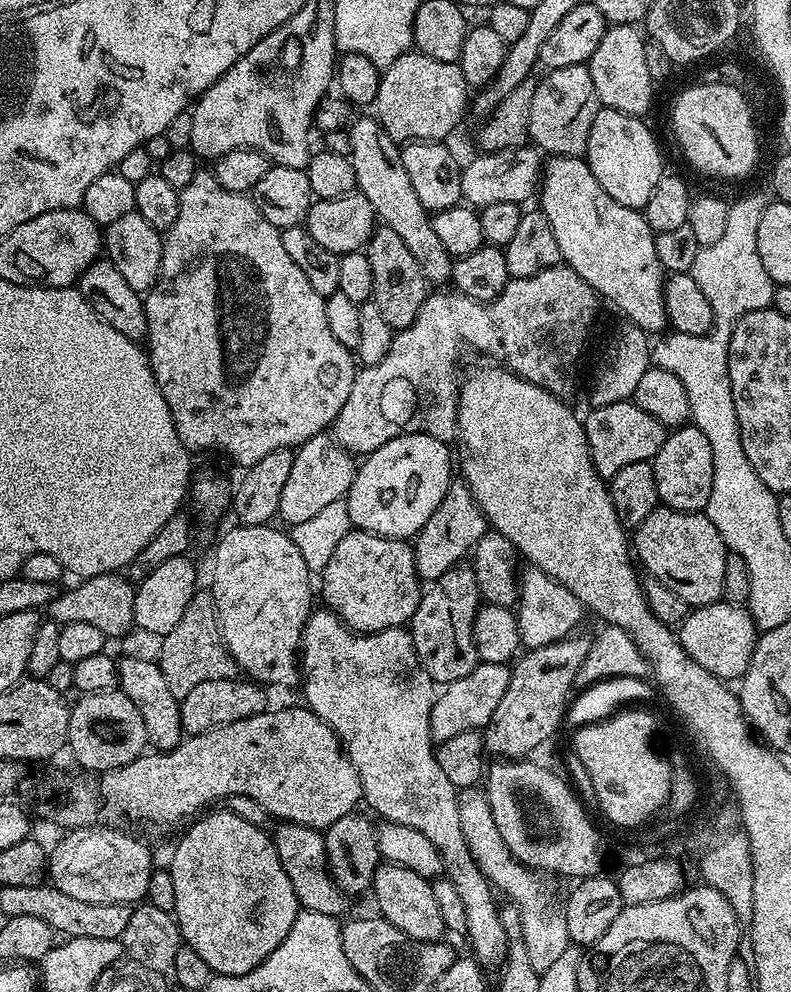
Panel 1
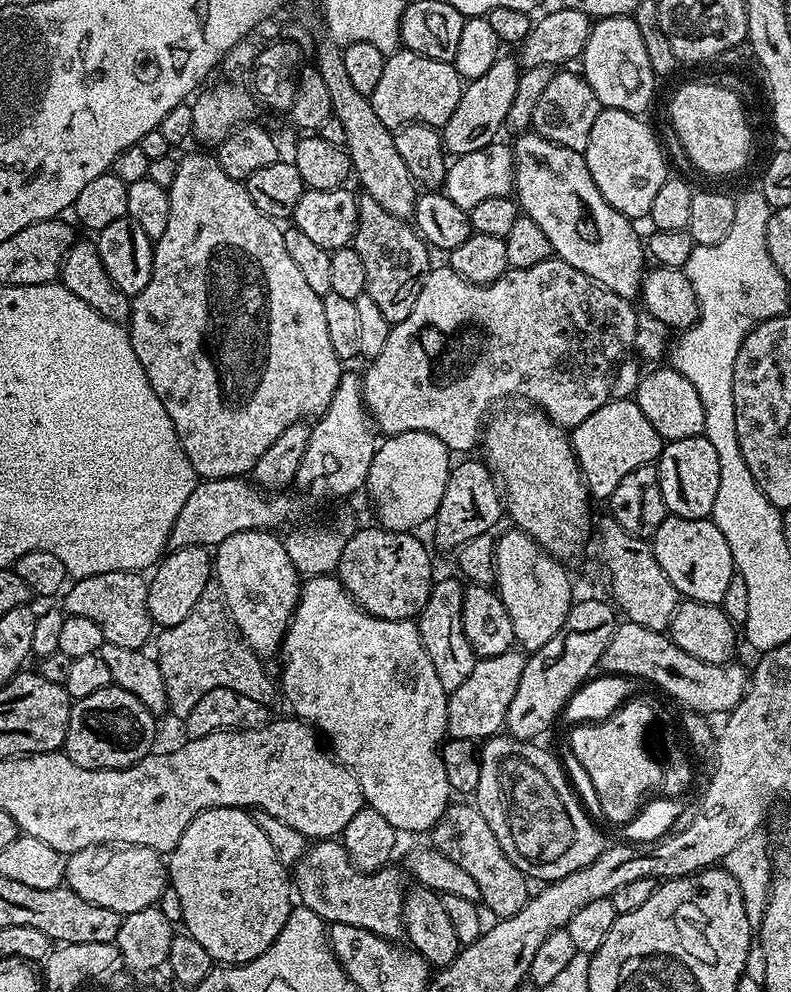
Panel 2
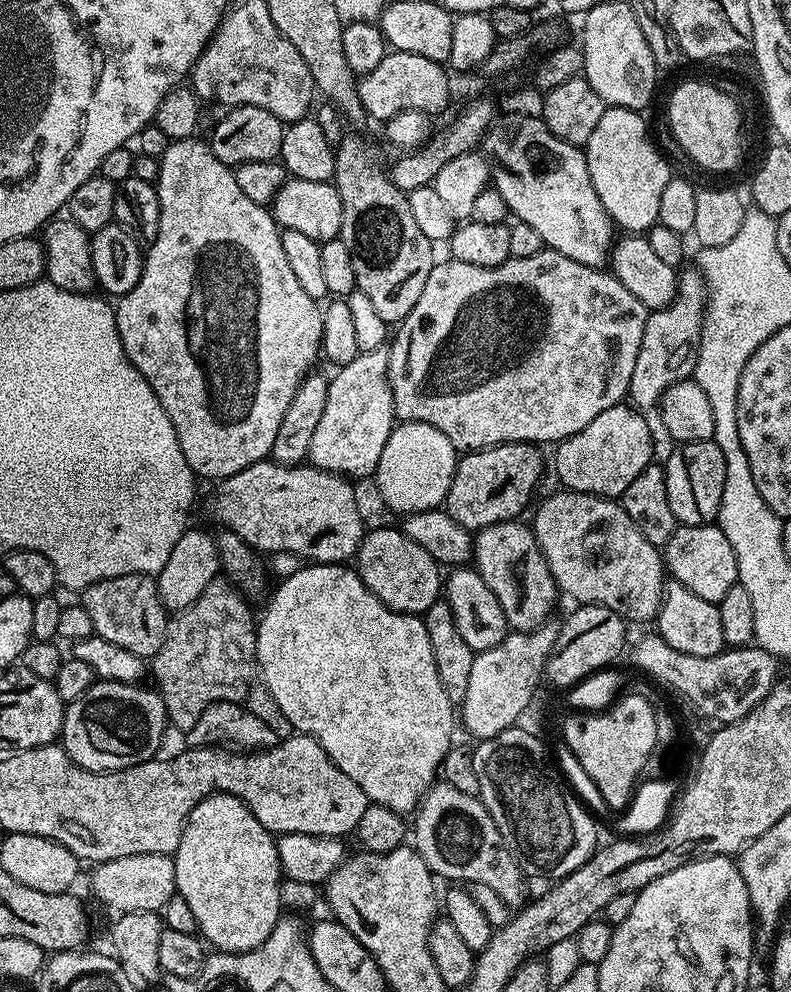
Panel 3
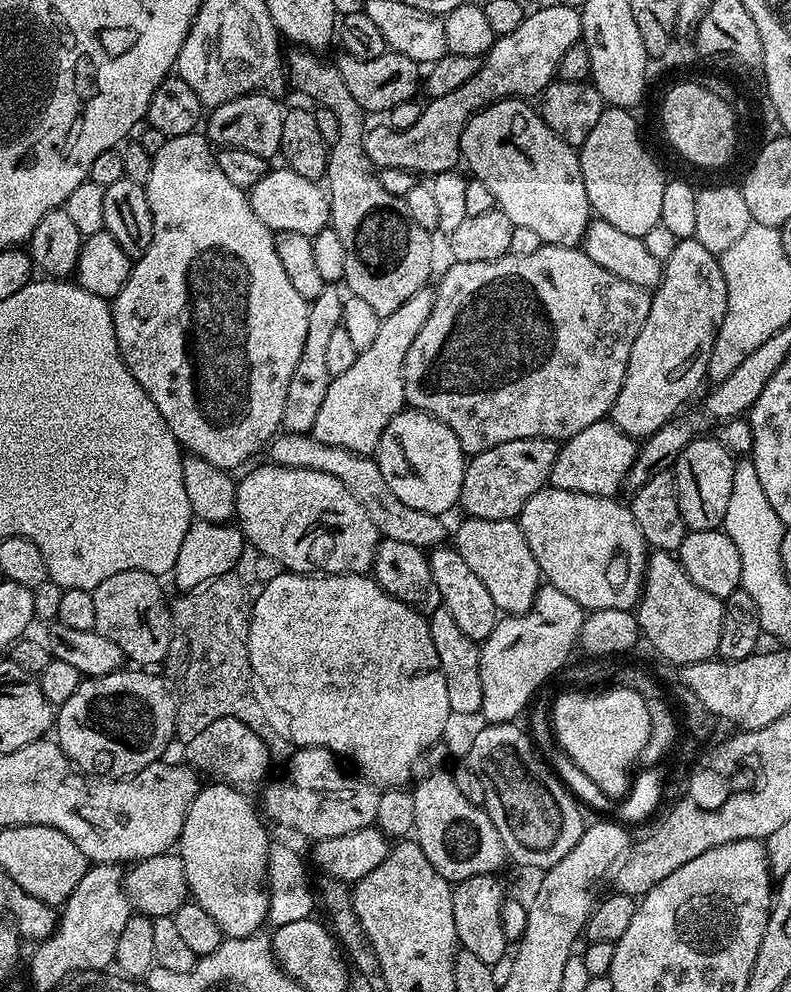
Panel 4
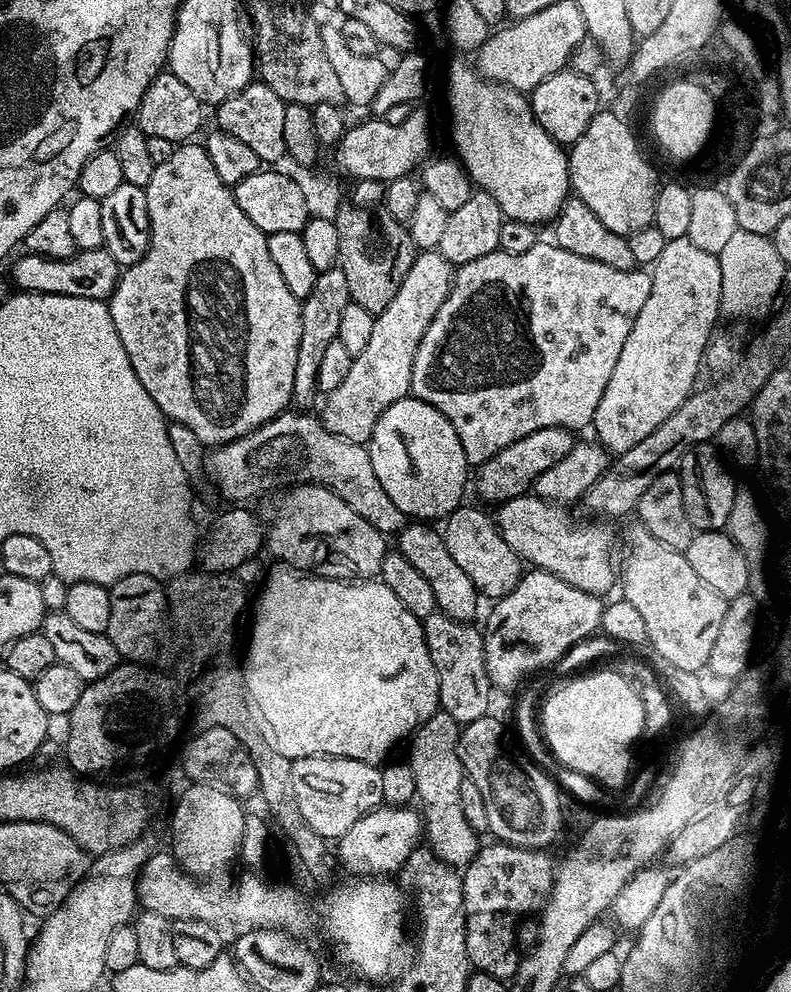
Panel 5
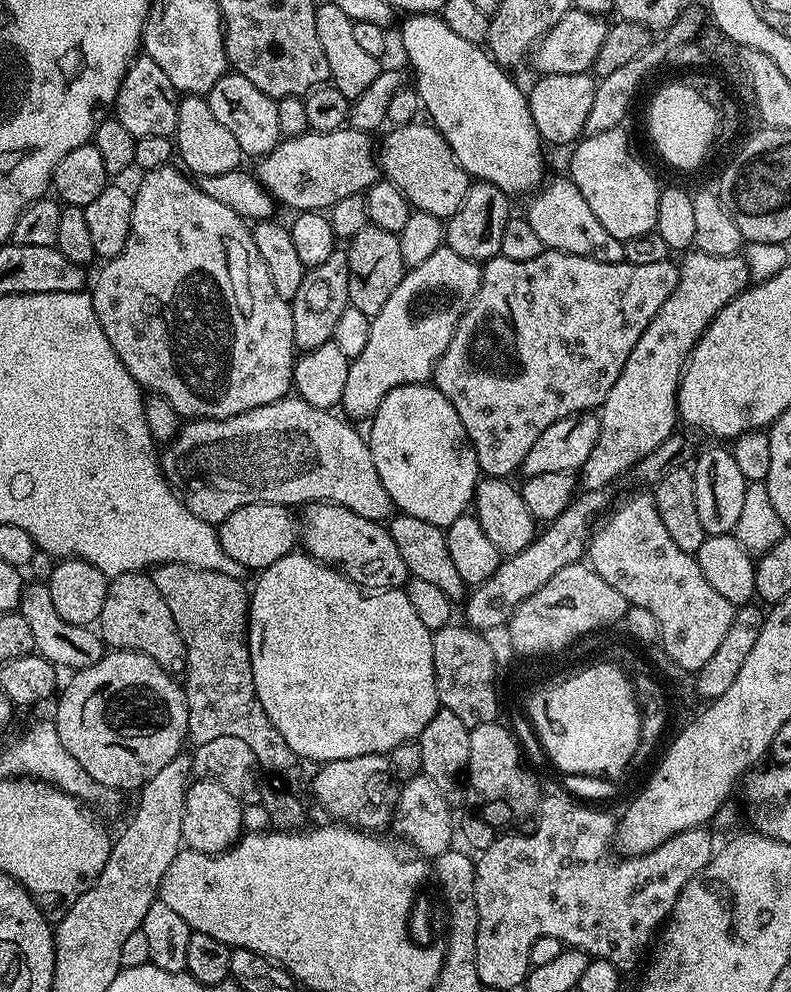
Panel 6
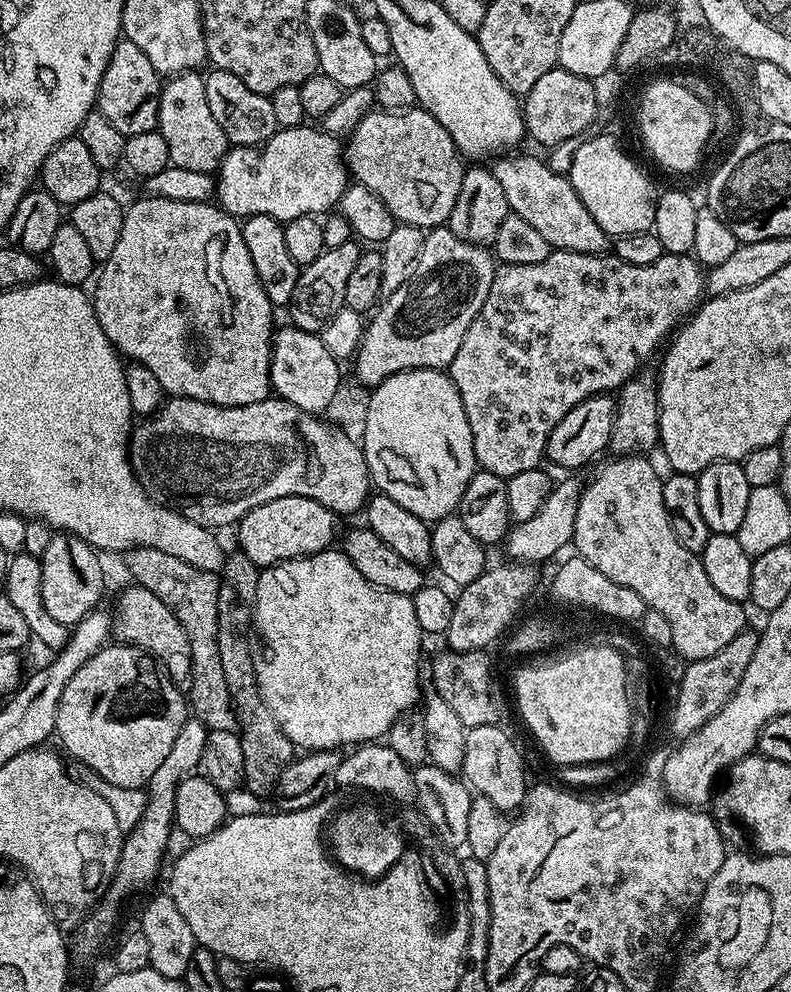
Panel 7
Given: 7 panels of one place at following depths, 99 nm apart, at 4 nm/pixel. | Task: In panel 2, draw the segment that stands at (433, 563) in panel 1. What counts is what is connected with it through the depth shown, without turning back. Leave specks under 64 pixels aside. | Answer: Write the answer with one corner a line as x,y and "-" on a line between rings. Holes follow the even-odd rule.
464,458
461,464
453,463
448,473
448,481
446,482
446,494
442,494
442,502
438,506
434,517
434,525
436,524
436,544
440,548
452,548
458,550
466,542
470,542
470,538
478,538
479,536
489,535
493,530
492,527
499,522
500,516
502,520
502,492
498,487
497,477
490,471
483,459
468,460
472,458

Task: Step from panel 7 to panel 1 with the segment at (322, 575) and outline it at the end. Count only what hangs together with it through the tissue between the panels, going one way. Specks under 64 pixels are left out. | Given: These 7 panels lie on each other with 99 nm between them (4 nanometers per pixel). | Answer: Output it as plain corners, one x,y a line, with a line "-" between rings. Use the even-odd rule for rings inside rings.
330,610
313,611
304,623
302,641
302,680
304,676
304,700
314,715
322,718
336,731
336,737
344,755
358,770
360,785
364,787
363,799
385,821
410,826
418,834
426,834
444,860
446,879
458,890
458,898
466,909
466,939
472,943
471,955
485,969
503,965
507,954
509,929
500,917
497,893
482,874
478,862
466,846
462,826
458,818
458,790
442,774
434,741
430,734
430,710
434,699
434,681
422,666
414,650
411,631
407,627
387,628
381,632
355,632

